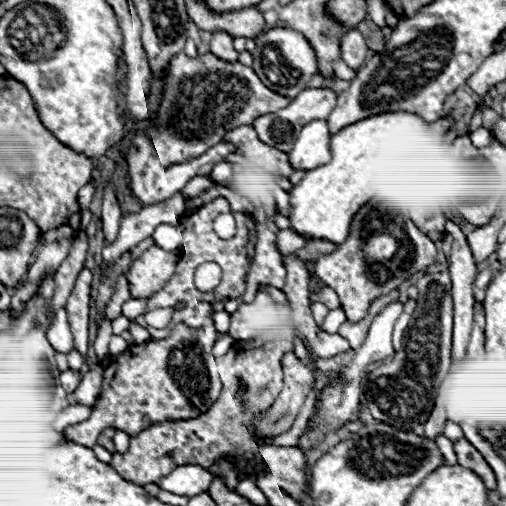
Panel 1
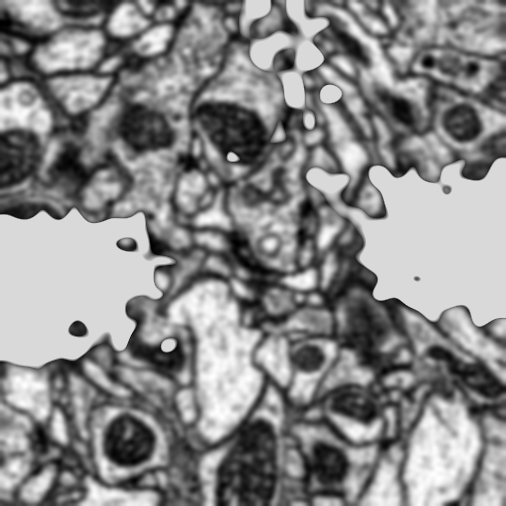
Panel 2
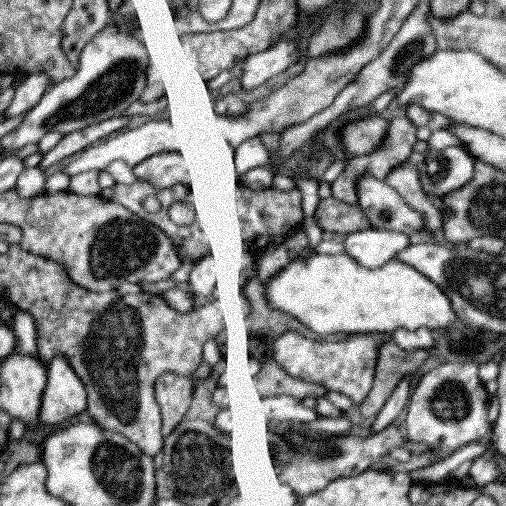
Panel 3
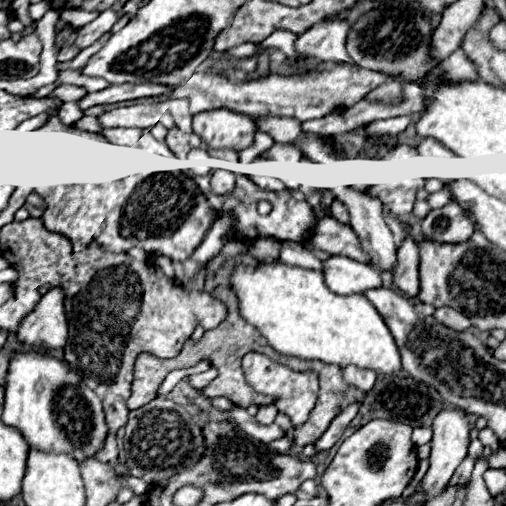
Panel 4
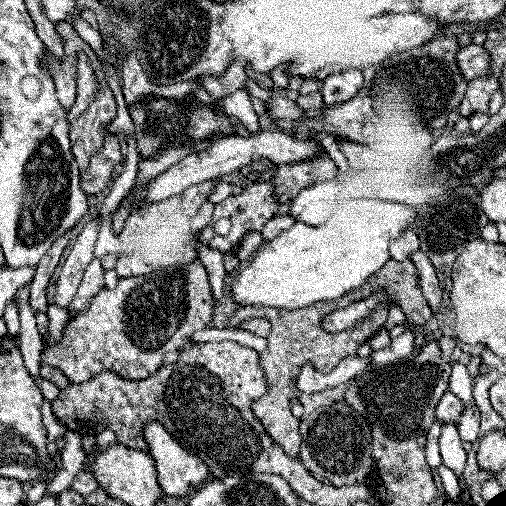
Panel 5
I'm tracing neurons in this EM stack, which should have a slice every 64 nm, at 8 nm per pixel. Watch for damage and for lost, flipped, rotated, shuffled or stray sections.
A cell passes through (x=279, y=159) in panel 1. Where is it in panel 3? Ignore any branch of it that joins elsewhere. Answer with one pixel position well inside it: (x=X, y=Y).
(x=399, y=134)

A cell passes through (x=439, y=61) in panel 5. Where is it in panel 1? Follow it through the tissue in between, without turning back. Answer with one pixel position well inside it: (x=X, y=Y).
(x=307, y=15)

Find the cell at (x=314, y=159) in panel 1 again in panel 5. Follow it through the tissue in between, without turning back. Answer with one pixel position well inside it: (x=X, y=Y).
(x=314, y=204)

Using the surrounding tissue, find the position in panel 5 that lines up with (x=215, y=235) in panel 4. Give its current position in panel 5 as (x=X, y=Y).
(x=214, y=283)

